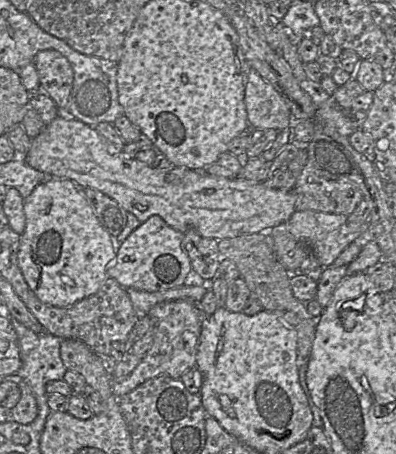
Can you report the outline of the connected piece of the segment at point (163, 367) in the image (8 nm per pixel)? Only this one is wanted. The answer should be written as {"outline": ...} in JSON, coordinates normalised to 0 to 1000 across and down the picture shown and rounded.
{"outline":[[[467,661],[407,665],[371,692],[389,716],[389,749],[351,804],[311,837],[283,835],[283,859],[295,877],[323,868],[351,848],[399,828],[427,828],[439,835],[477,813],[495,811],[495,780],[508,731],[500,672]]]}

